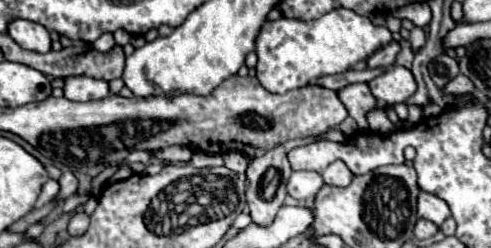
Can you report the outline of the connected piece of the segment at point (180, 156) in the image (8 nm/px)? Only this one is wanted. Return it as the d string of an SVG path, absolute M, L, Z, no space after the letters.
M173 145L170 147L166 147L166 149L160 149L158 153L152 153L156 159L160 159L160 161L170 161L172 162L188 162L192 157L192 151L189 147Z

